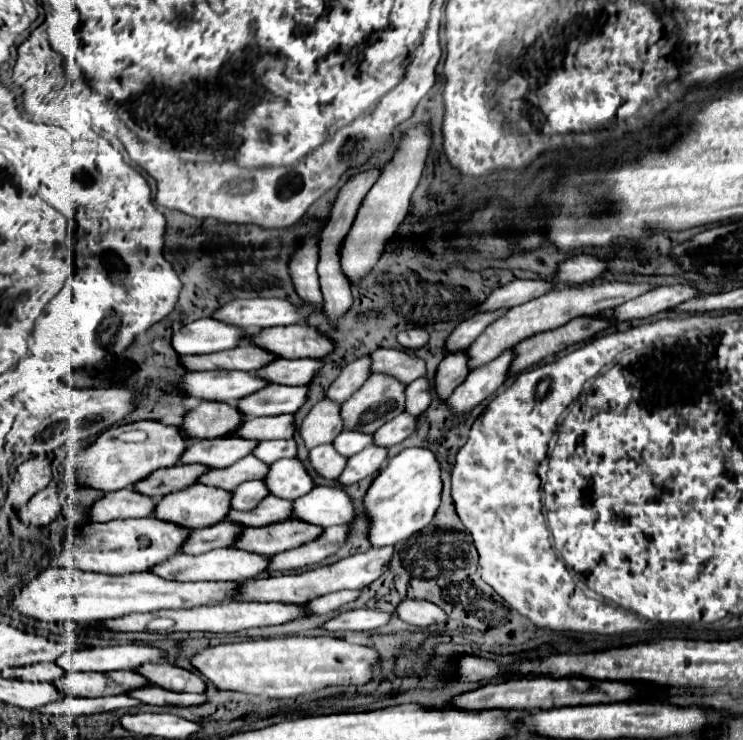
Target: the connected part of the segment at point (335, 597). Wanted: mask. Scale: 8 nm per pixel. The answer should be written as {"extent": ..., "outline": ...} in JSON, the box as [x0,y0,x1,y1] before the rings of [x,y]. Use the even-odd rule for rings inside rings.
{"extent":[305,590,359,614],"outline":[[[341,590],[341,592],[331,592],[327,596],[317,596],[317,600],[311,600],[305,604],[307,614],[327,614],[339,610],[343,604],[355,600],[359,596],[359,590]]]}

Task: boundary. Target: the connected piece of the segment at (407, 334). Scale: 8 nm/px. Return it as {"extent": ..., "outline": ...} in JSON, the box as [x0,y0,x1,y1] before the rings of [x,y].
{"extent":[397,328,429,350],"outline":[[[413,328],[413,330],[405,330],[397,334],[397,342],[405,348],[405,350],[419,350],[429,342],[429,334],[423,328]]]}

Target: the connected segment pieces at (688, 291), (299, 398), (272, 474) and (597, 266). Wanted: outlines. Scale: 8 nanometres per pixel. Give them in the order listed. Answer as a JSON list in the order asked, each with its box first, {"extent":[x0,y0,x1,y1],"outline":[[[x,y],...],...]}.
[{"extent":[609,284,697,324],"outline":[[[679,284],[679,286],[665,286],[665,288],[651,288],[649,292],[641,294],[637,300],[629,300],[629,302],[621,304],[621,308],[615,308],[615,314],[609,314],[609,316],[613,316],[613,322],[615,322],[615,324],[617,324],[617,322],[625,322],[625,320],[635,320],[635,318],[649,318],[649,316],[653,316],[653,314],[657,314],[657,312],[669,310],[669,308],[673,308],[673,306],[689,300],[689,298],[693,298],[693,296],[697,296],[695,288],[691,288],[691,286],[681,286],[681,284]]]},{"extent":[237,384,307,418],"outline":[[[267,384],[261,392],[253,392],[253,396],[245,396],[237,402],[237,410],[245,418],[255,416],[277,416],[277,414],[293,414],[297,412],[307,400],[305,386],[281,386],[281,384]]]},{"extent":[263,458,313,500],"outline":[[[297,458],[273,462],[269,466],[269,476],[265,476],[263,482],[269,488],[269,494],[283,500],[295,500],[299,496],[305,496],[313,488],[309,474]]]},{"extent":[555,254,605,284],"outline":[[[581,254],[581,256],[575,256],[561,264],[555,280],[569,282],[569,284],[585,284],[585,282],[601,276],[603,272],[605,272],[605,262],[601,262],[593,256]]]}]

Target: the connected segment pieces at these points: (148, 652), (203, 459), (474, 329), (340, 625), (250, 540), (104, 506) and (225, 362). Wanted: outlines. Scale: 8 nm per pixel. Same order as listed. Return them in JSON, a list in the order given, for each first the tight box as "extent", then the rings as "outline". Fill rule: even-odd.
[{"extent":[55,644,163,672],"outline":[[[139,644],[119,646],[95,646],[83,650],[69,650],[61,654],[55,664],[65,672],[111,672],[111,670],[135,670],[137,666],[163,656],[161,650]]]},{"extent":[181,438,257,468],"outline":[[[213,438],[213,440],[189,440],[181,464],[205,464],[207,468],[227,468],[247,456],[257,446],[255,440],[243,438]]]},{"extent":[445,308,505,354],"outline":[[[505,308],[503,310],[497,310],[497,312],[481,312],[481,314],[475,314],[467,320],[463,320],[461,324],[457,324],[457,328],[447,336],[445,340],[445,354],[455,354],[455,352],[463,352],[465,348],[471,346],[471,342],[493,322],[497,320],[499,316],[505,314]]]},{"extent":[323,610,389,632],"outline":[[[347,610],[337,614],[335,618],[327,620],[323,624],[325,630],[337,632],[337,630],[359,630],[359,632],[369,632],[385,626],[389,622],[389,614],[375,612],[375,610]]]},{"extent":[233,520,323,556],"outline":[[[285,520],[261,528],[245,528],[241,530],[241,536],[233,542],[233,548],[261,554],[261,556],[273,556],[285,550],[293,550],[301,544],[307,544],[315,540],[323,528],[317,528],[307,522],[299,520]]]},{"extent":[87,488,155,522],"outline":[[[131,488],[107,492],[103,498],[95,500],[87,512],[89,522],[109,522],[117,518],[145,518],[151,516],[155,502],[149,496],[137,494]]]},{"extent":[181,344,275,372],"outline":[[[243,344],[241,348],[231,348],[215,354],[203,354],[203,356],[181,356],[181,364],[187,372],[199,372],[199,370],[245,370],[245,372],[257,372],[265,364],[275,360],[273,354]]]}]

